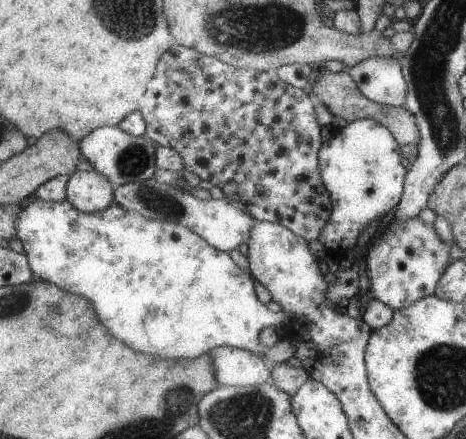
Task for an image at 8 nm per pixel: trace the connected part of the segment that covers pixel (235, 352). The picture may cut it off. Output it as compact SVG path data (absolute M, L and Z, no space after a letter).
M220 346L212 349L219 386L264 385L272 375L265 358L240 347Z

